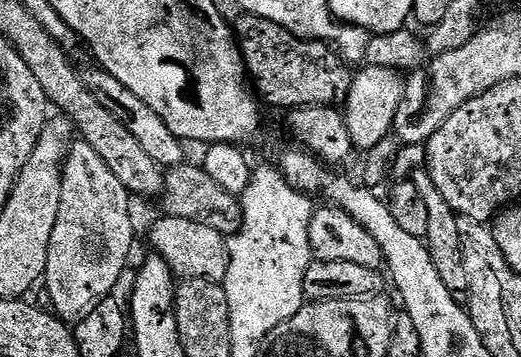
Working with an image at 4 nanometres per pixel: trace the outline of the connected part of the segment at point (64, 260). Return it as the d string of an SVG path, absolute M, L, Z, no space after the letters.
M73 140L64 161L58 219L54 219L54 235L50 235L48 262L42 278L43 284L48 284L48 297L57 317L69 323L79 321L119 283L132 253L131 203L126 187L118 183L94 147Z

